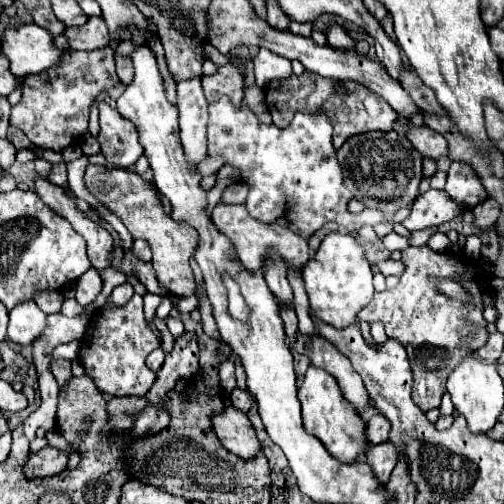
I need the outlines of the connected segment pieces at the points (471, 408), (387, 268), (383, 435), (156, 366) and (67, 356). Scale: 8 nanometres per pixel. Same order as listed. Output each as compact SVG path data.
M471 351L463 363L449 375L447 391L459 415L467 419L467 427L471 433L487 433L495 427L501 411L503 411L503 381L495 369L495 365L483 365L477 359L477 353Z
M387 259L387 261L379 261L379 263L375 263L375 269L379 271L379 273L383 273L385 277L387 275L401 275L403 273L403 263L401 261L391 261L391 259Z
M381 413L373 415L367 421L367 437L369 437L371 445L379 445L379 443L389 441L389 429L391 429L391 423Z
M159 347L159 349L155 349L153 353L149 353L149 357L147 357L147 367L153 369L153 371L159 371L161 365L163 365L163 361L165 361L165 353L163 353L163 349Z
M77 339L70 343L65 343L65 345L59 345L51 354L51 362L63 359L70 361L76 359L79 355L79 347L81 347L81 342L77 341Z

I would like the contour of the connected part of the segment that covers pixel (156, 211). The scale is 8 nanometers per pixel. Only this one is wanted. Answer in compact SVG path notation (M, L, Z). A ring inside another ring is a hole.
M103 165L87 167L85 187L125 223L125 227L131 231L135 239L149 241L151 251L153 251L151 263L161 285L177 297L189 297L195 291L195 277L189 265L191 255L195 251L195 231L189 225L175 223L171 215L163 211L159 191L133 171L117 169L117 167L103 167Z

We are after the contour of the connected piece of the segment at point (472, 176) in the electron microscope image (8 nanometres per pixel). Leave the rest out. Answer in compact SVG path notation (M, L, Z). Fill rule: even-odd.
M453 161L451 169L447 173L447 187L445 191L459 203L465 203L469 207L475 207L477 203L485 201L489 197L487 189L483 187L479 175L473 171L469 163Z

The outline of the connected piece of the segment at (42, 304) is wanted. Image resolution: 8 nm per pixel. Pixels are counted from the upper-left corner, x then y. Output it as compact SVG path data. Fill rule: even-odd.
M39 291L34 295L34 301L43 313L55 313L61 309L63 295L61 291L45 291L45 293Z

